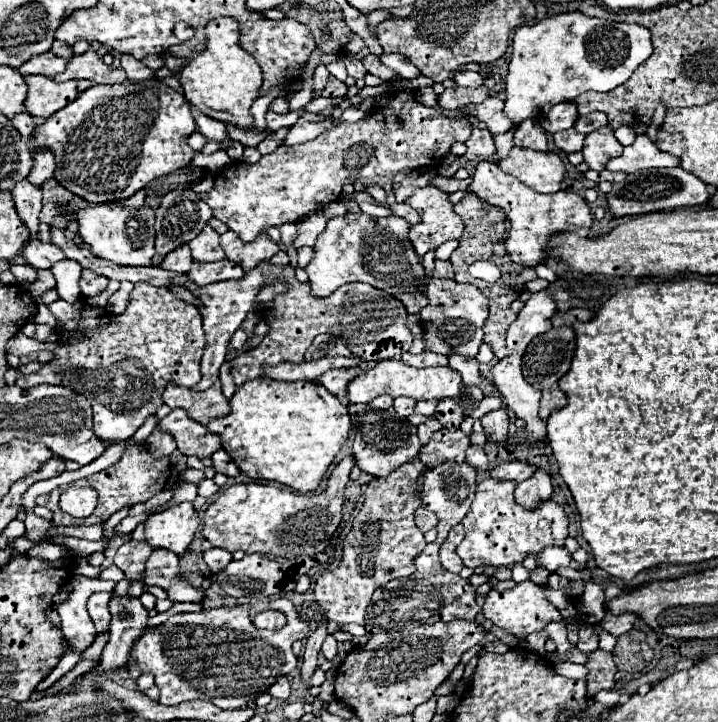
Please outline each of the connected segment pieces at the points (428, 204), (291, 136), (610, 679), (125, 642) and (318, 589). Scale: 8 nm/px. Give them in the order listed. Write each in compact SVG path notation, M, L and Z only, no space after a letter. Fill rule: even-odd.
M428 185L410 195L406 203L414 207L422 219L408 231L408 241L412 243L418 257L450 239L462 237L464 221L454 213L448 193Z
M298 119L298 123L294 127L290 127L288 135L282 139L284 145L296 145L296 143L304 143L304 141L310 141L316 138L318 133L322 133L324 129L330 129L334 127L332 121L326 121L326 123L312 123L306 121L306 119Z
M592 651L588 657L588 695L594 697L602 689L612 689L614 687L614 675L616 675L616 665L612 661L612 653L606 651Z
M114 593L108 603L108 609L112 613L110 639L102 651L102 663L92 669L92 673L124 667L126 657L130 653L130 645L140 637L140 633L148 625L148 611L144 609L138 597L132 597L128 593Z
M414 459L398 467L390 477L370 479L366 485L366 501L344 539L340 565L334 571L322 573L314 585L318 613L326 621L334 621L340 627L348 623L364 625L372 593L392 579L414 573L414 557L426 547L424 533L414 523L414 511L422 505L418 479L424 471L426 467L420 459Z

